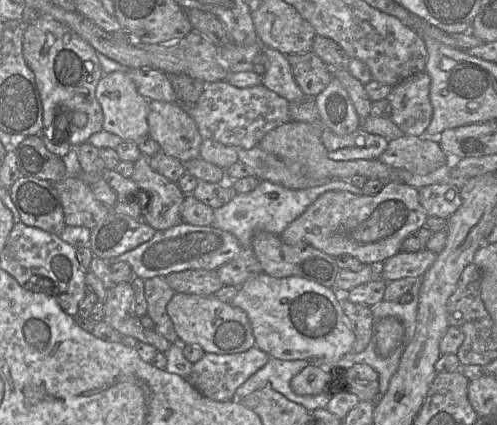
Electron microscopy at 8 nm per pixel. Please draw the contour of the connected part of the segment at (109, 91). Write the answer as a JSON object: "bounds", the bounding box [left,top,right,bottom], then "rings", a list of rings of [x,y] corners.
{"bounds":[96,71,150,142],"rings":[[[115,71],[105,74],[97,84],[96,98],[104,116],[103,130],[119,136],[124,141],[137,142],[141,137],[148,135],[147,115],[150,100],[140,95],[127,72]]]}

